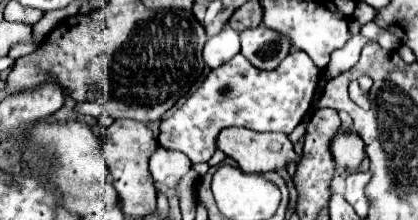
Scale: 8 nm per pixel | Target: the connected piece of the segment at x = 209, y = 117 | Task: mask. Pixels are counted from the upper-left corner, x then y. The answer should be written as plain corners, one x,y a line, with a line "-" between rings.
291,50
287,58
275,68
275,70
257,70
247,58
241,54
233,56
227,64
221,64
219,68
211,70
203,84
197,88
195,94
167,120
161,122
161,134
159,134
159,144
169,150
179,150
191,158
191,162
209,162
209,158
215,152
215,138
221,128
229,126
243,126
255,132
285,132
291,134
303,116
309,112
313,94
317,88
317,70
313,68
313,60
301,52
301,50

